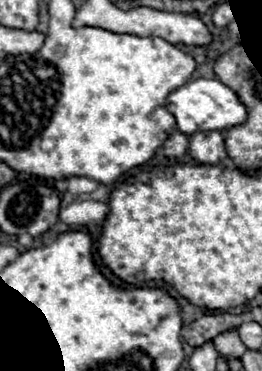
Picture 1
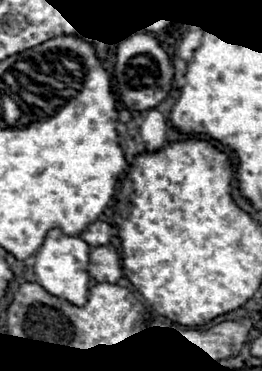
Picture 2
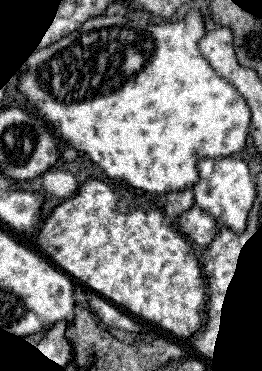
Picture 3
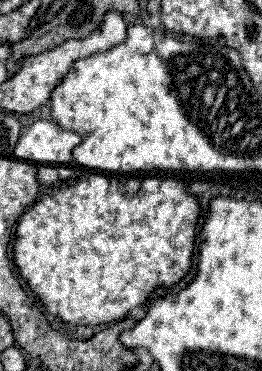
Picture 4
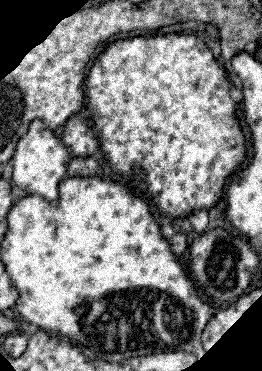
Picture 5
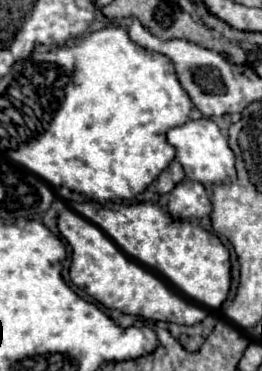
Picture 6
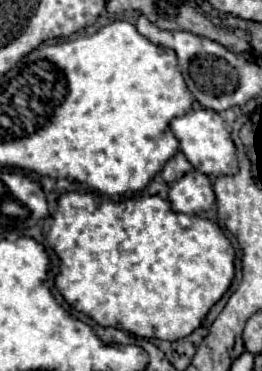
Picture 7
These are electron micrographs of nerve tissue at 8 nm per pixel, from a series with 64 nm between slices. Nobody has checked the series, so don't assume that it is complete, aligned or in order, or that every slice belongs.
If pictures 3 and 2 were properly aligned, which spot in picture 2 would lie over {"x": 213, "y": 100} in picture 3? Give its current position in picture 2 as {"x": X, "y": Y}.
{"x": 4, "y": 200}

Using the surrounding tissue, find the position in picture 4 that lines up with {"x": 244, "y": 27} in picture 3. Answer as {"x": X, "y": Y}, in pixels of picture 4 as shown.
{"x": 94, "y": 0}

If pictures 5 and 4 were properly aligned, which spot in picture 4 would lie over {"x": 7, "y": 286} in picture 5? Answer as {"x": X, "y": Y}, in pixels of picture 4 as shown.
{"x": 109, "y": 39}

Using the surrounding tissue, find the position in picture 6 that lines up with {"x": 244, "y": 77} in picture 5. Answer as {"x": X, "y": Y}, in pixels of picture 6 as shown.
{"x": 132, "y": 330}

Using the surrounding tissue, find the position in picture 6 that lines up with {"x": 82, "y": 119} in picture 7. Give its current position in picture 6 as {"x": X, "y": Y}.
{"x": 72, "y": 134}

